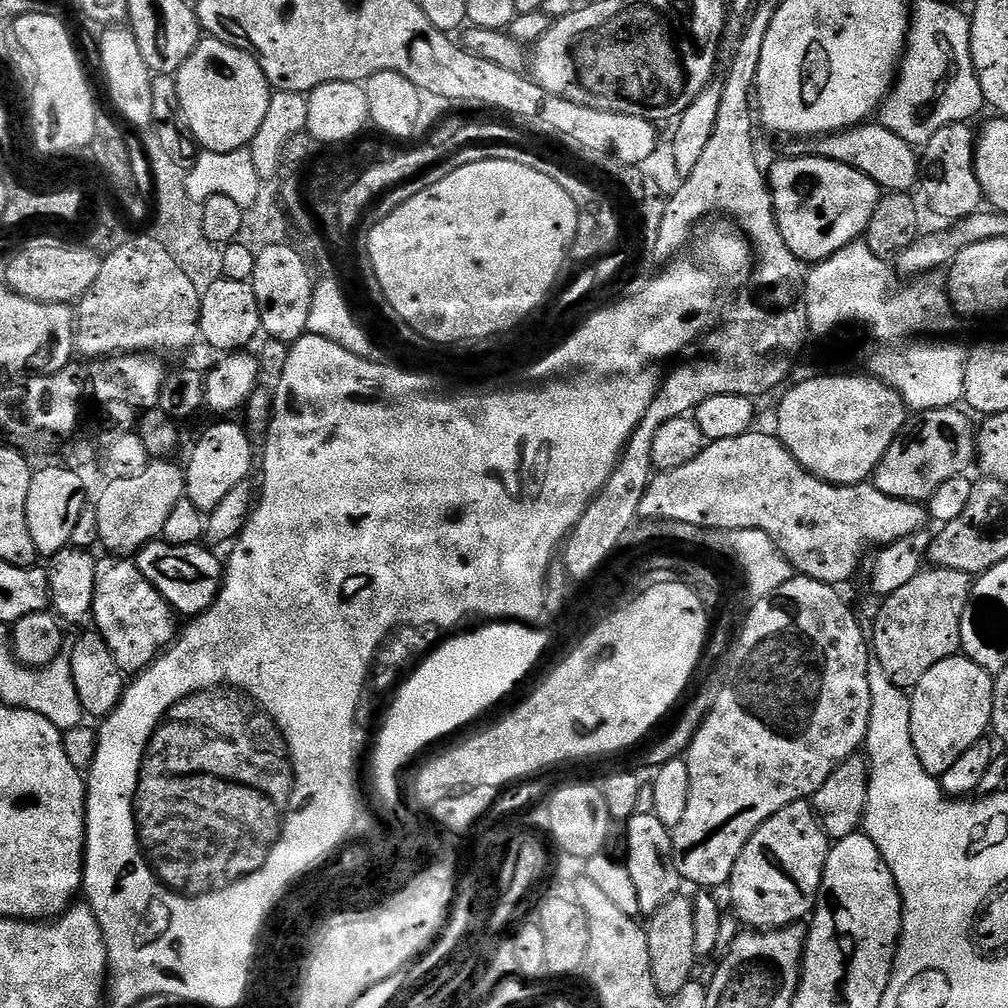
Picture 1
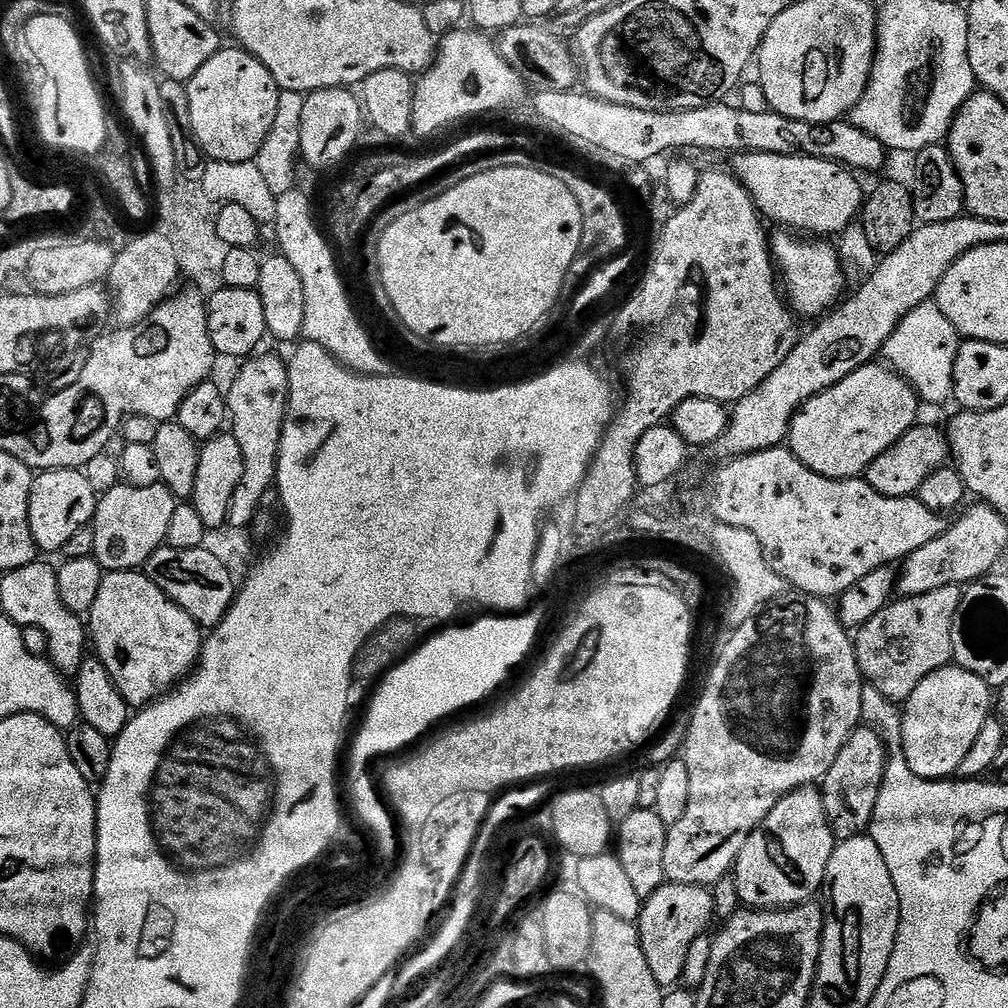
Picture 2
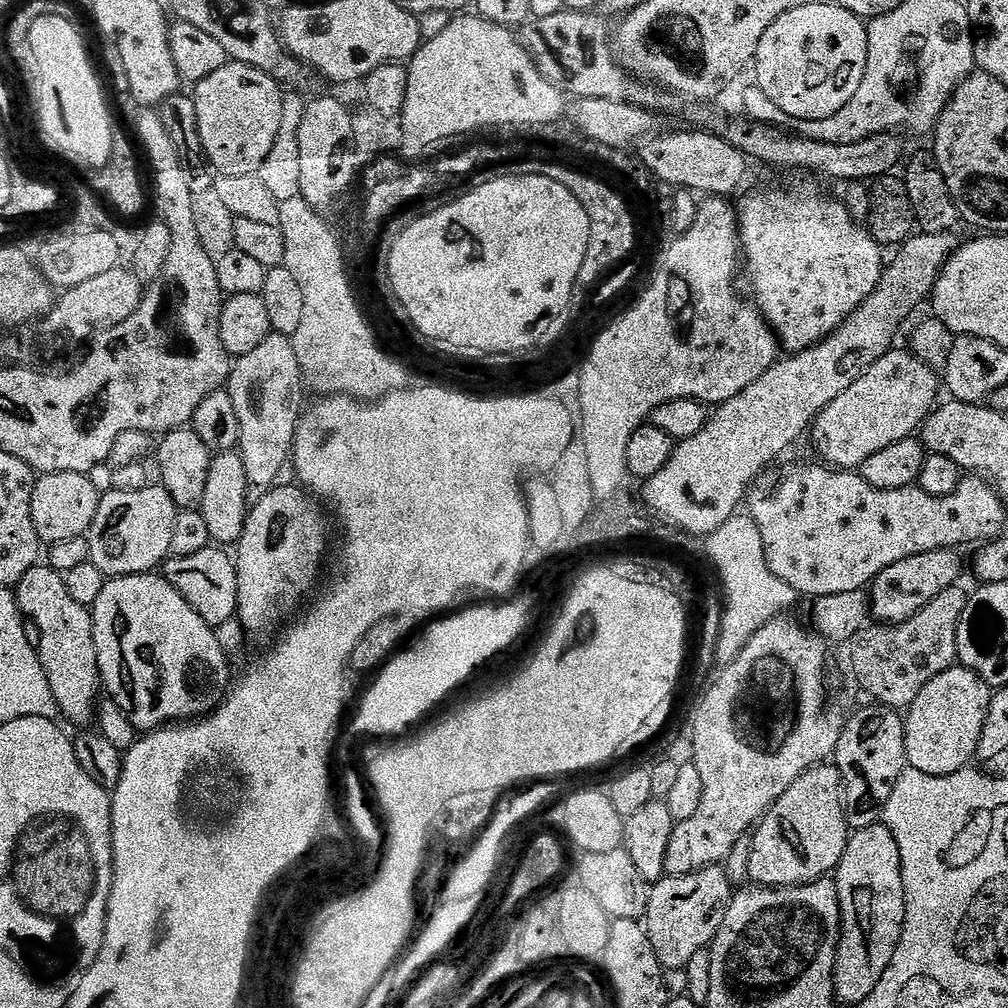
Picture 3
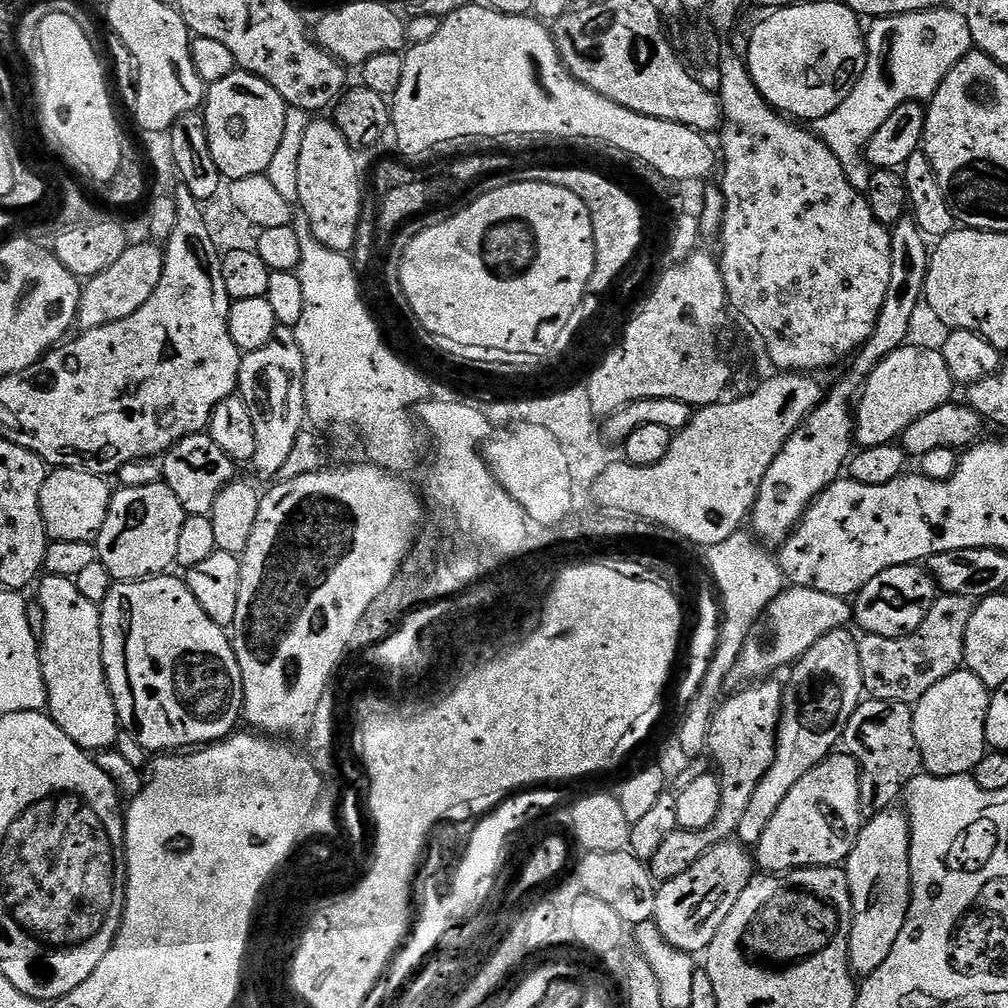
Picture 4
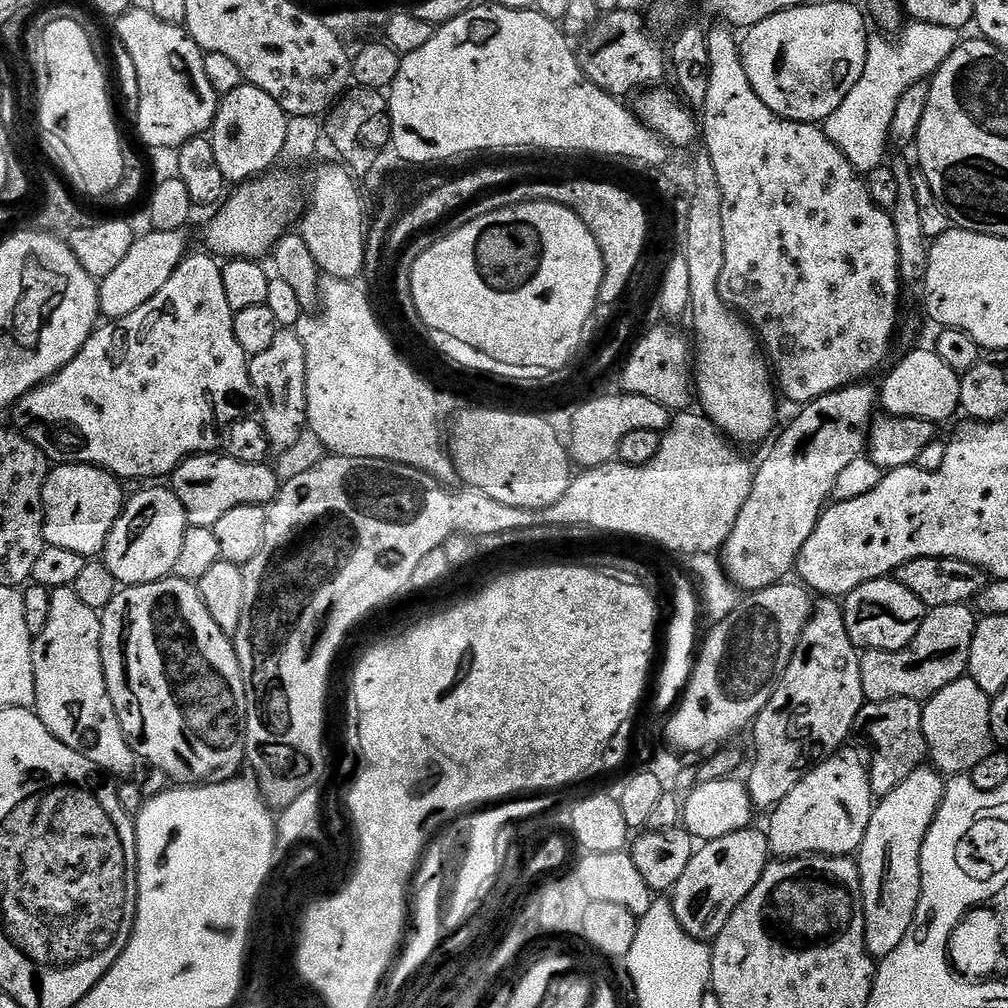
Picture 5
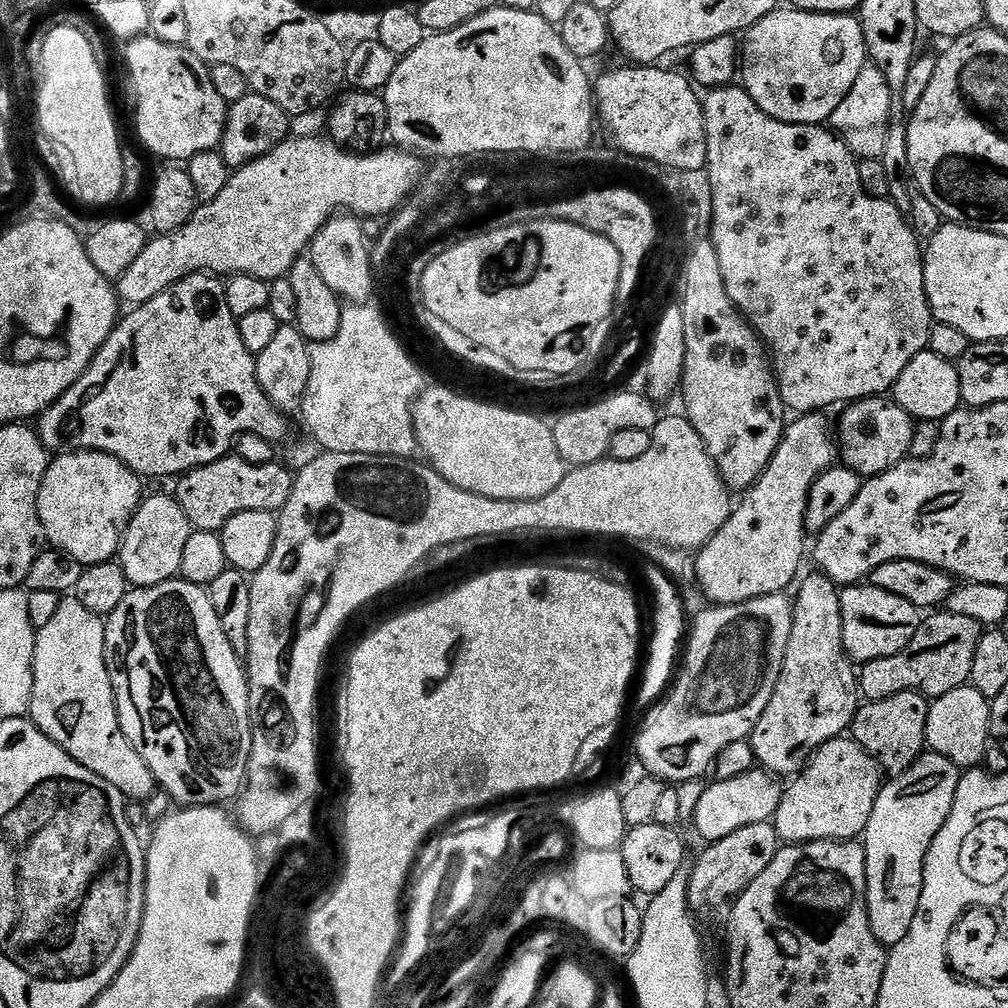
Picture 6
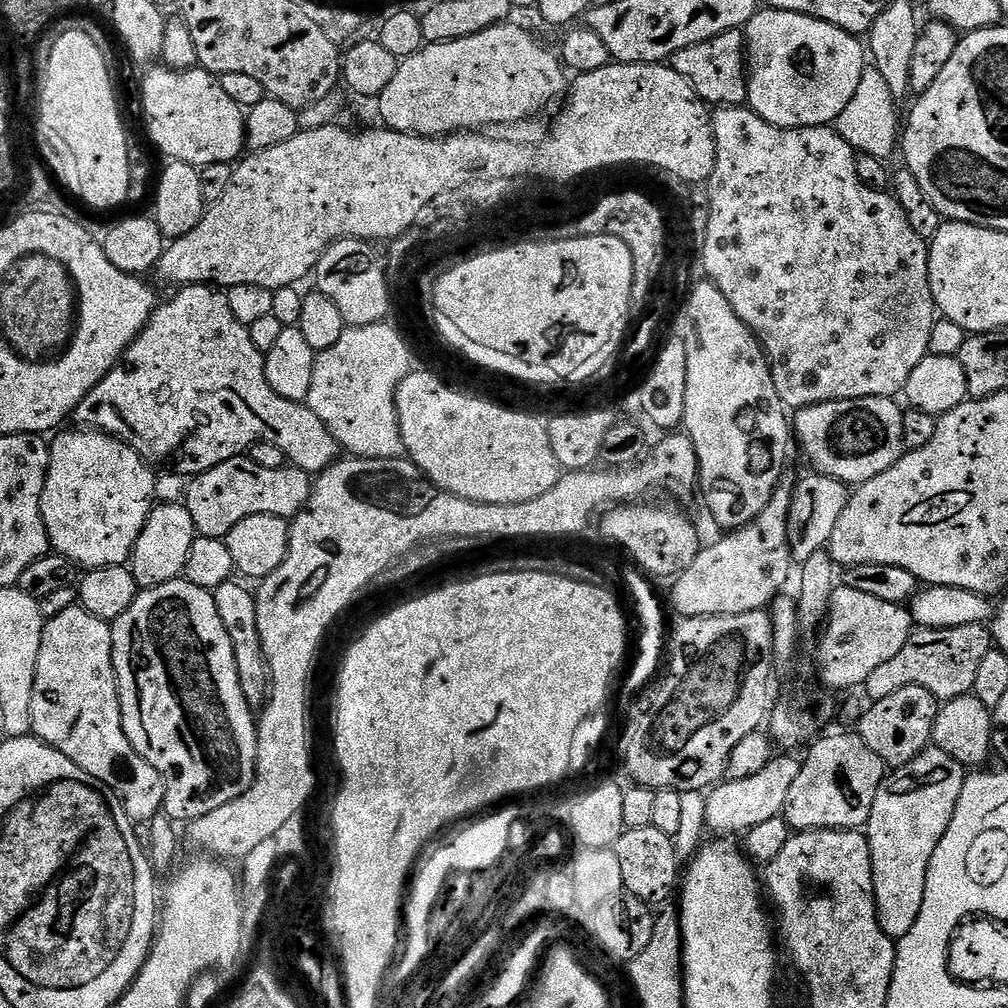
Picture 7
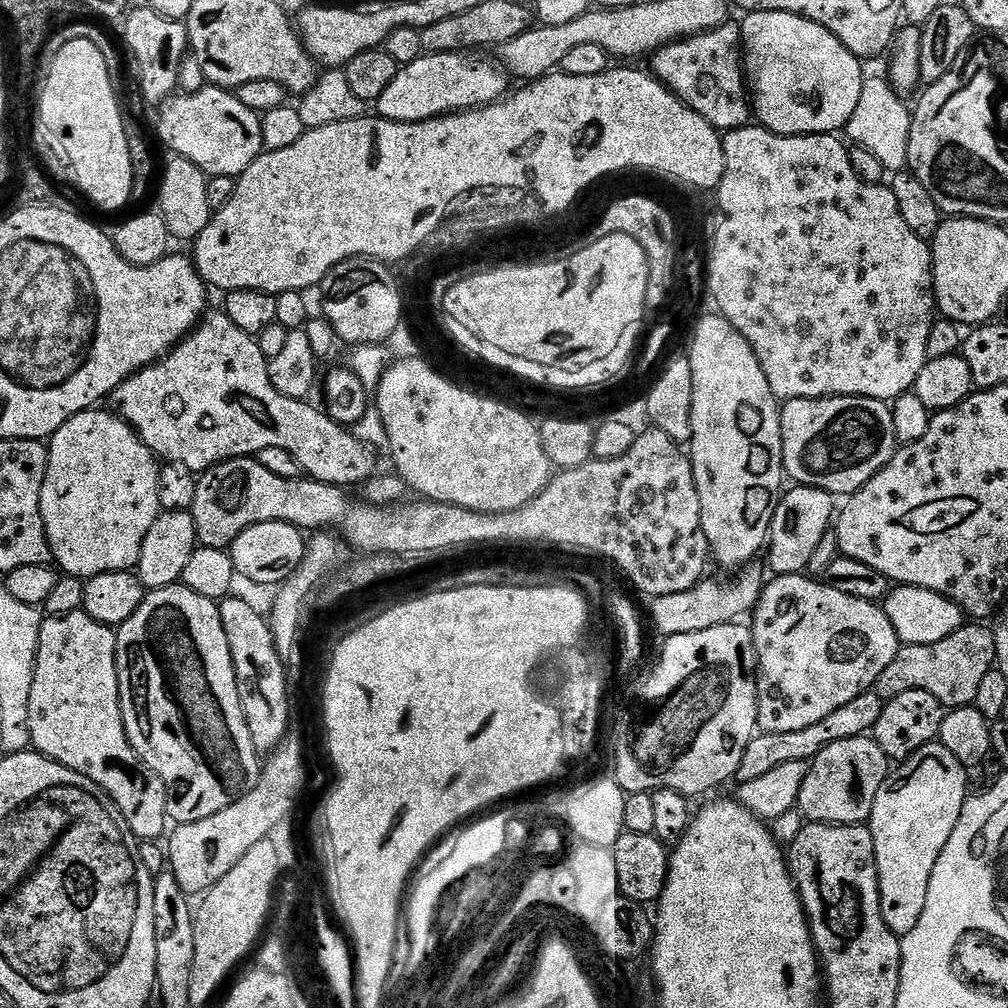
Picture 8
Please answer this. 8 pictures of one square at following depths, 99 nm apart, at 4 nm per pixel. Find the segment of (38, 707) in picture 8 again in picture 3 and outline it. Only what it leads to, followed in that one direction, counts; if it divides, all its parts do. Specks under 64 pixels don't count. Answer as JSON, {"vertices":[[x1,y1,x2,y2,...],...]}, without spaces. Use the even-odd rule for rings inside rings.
{"vertices":[[37,566,27,572,15,585,14,595,21,613,36,623,40,631,38,651,44,672,60,704,61,713,72,720,88,720,97,715,98,697,102,692,100,667,96,657,96,643,92,629,92,613,79,604,68,592,68,581,51,566]]}

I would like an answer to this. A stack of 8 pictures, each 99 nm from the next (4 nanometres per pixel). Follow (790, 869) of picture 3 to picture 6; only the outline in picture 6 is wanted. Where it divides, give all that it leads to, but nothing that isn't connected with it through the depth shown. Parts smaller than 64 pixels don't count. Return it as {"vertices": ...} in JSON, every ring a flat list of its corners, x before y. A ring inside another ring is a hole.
{"vertices":[[837,738,826,742,813,752,812,759,785,787,784,797,774,817,776,833,785,845,863,837,882,787,880,776,880,765,855,740]]}

